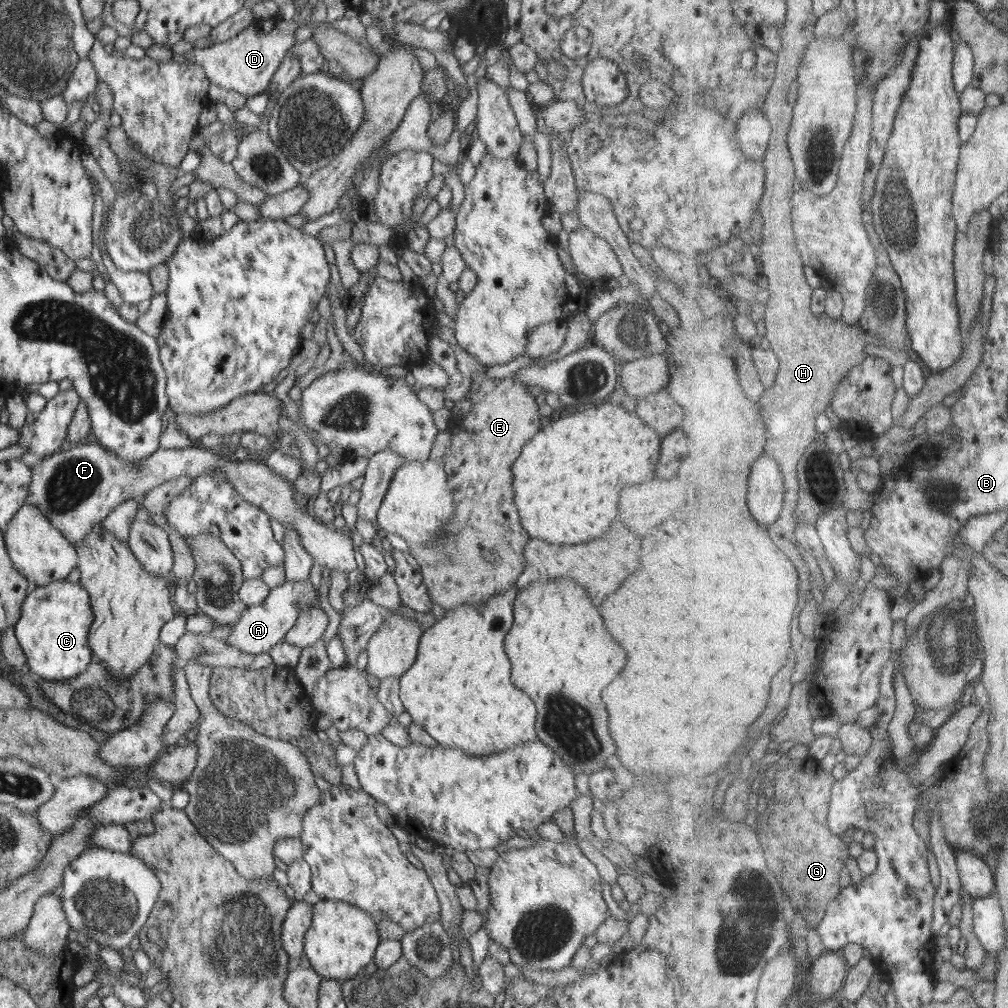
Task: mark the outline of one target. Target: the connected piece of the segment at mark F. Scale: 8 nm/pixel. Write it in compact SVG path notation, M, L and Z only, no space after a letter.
M95 441L66 451L60 451L40 460L30 468L32 481L25 504L33 504L50 519L72 546L80 546L92 527L102 522L126 499L134 499L150 492L188 470L194 456L194 446L176 450L158 450L140 464L126 464L116 453Z

